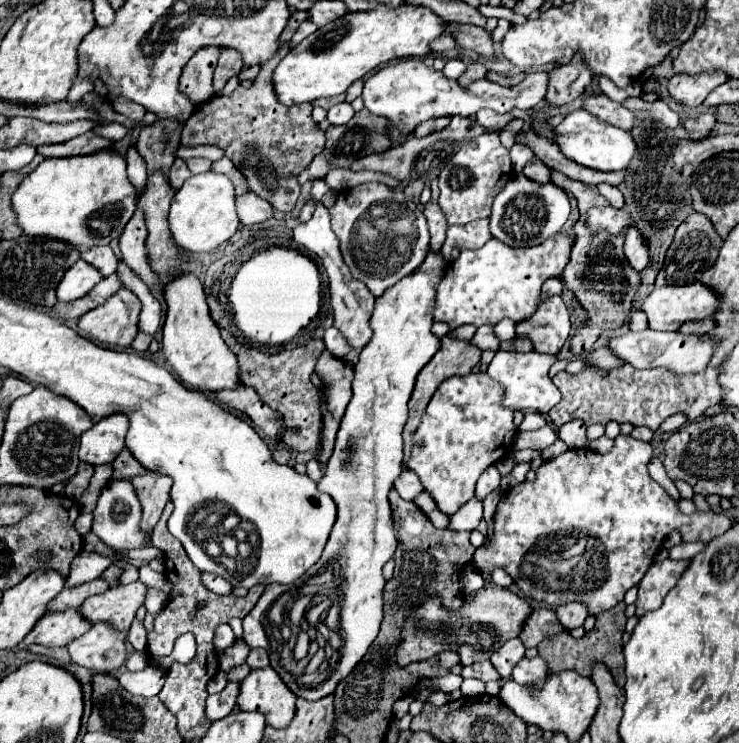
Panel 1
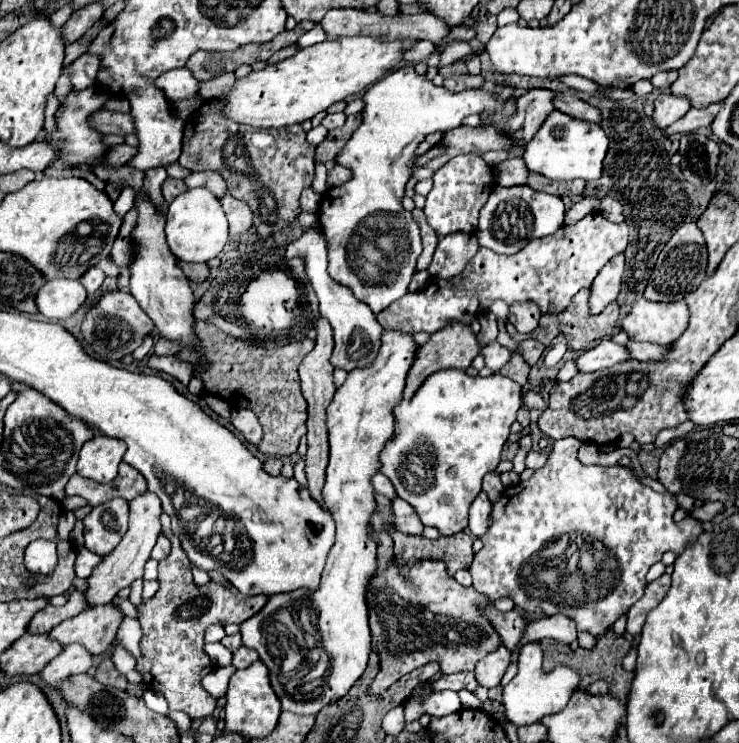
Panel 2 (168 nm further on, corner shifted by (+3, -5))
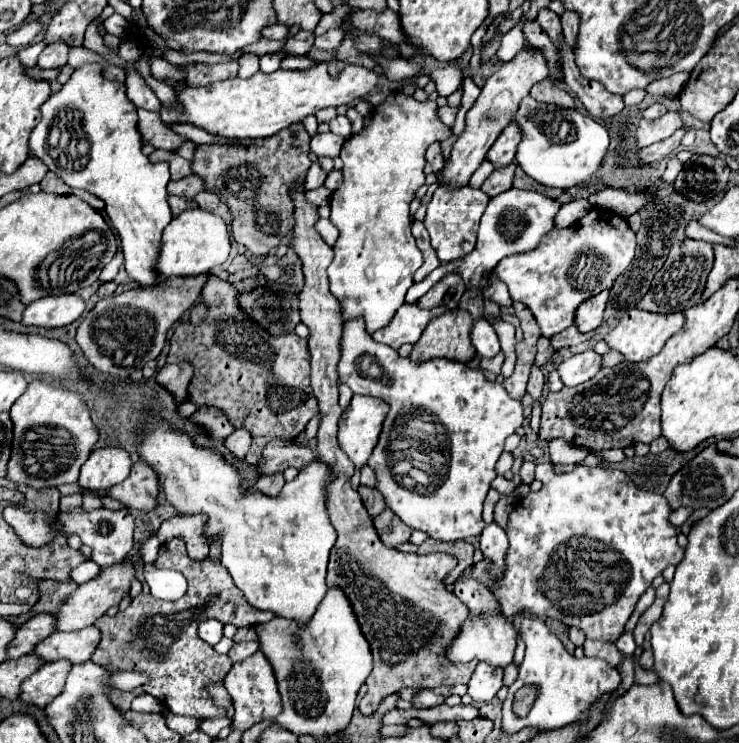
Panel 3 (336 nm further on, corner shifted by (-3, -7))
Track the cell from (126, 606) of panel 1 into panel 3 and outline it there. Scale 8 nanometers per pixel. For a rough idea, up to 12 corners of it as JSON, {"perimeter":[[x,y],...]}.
{"perimeter":[[54,632],[32,654],[44,662],[90,660],[100,632]]}

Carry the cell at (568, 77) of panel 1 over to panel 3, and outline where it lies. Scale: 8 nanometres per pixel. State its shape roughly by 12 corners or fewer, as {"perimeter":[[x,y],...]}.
{"perimeter":[[508,124],[486,154],[496,170],[512,164],[520,130]]}

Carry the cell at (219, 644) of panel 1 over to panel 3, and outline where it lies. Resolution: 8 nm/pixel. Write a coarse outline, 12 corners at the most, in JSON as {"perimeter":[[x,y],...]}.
{"perimeter":[[214,618],[198,624],[198,636],[210,646],[222,638],[222,622]]}

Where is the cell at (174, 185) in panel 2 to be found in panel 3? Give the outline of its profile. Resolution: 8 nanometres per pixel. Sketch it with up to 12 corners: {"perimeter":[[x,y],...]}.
{"perimeter":[[170,196],[172,216],[176,218],[186,208],[192,208],[192,200]]}

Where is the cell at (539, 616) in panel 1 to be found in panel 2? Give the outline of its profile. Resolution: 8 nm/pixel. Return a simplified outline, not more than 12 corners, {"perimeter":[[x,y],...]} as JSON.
{"perimeter":[[494,606],[484,614],[508,650],[516,650],[526,626],[520,612],[500,612]]}

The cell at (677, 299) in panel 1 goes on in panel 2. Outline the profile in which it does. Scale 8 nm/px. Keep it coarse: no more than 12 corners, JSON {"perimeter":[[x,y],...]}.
{"perimeter":[[640,298],[622,320],[636,342],[670,344],[684,334],[684,300]]}

